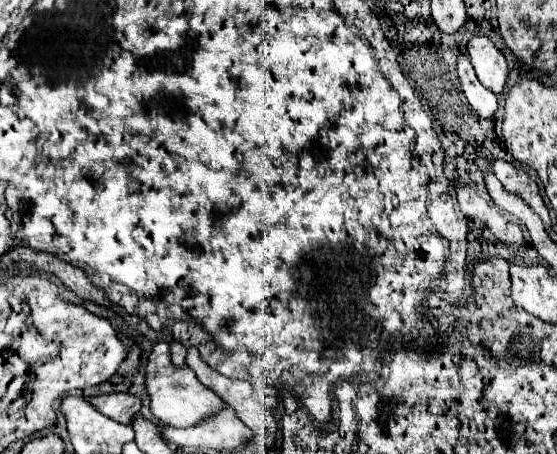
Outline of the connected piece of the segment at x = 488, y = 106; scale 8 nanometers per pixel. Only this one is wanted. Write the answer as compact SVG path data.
M466 52L458 56L458 76L460 76L462 92L468 98L472 110L476 110L482 118L492 118L498 108L498 98L494 92L490 92L480 84Z

